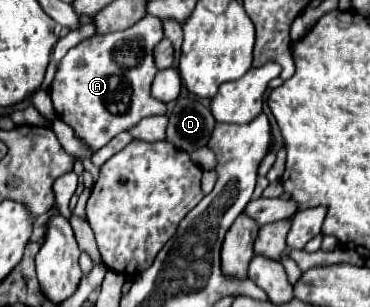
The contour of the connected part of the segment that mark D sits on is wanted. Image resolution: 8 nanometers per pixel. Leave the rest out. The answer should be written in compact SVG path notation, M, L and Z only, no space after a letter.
M182 85L180 97L176 99L172 113L168 115L166 141L180 151L192 153L208 145L214 127L216 121L210 109L198 103L194 97L188 97L188 89L186 85Z

